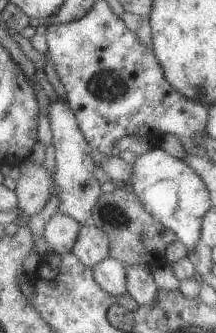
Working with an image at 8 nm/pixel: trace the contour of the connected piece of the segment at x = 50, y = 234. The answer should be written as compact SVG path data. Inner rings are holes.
M57 211L47 221L44 237L50 250L56 254L72 252L79 240L81 223L71 215Z

